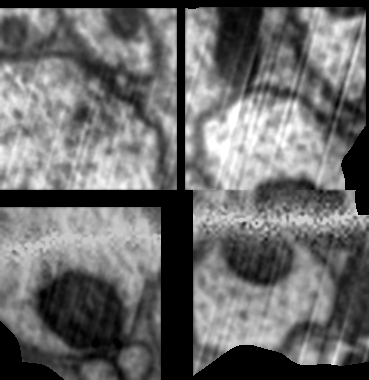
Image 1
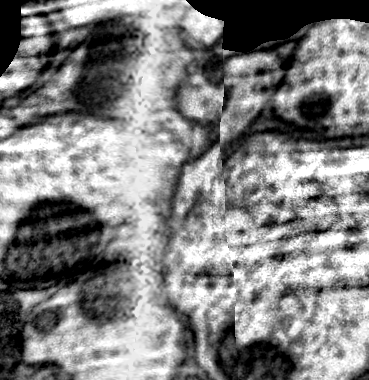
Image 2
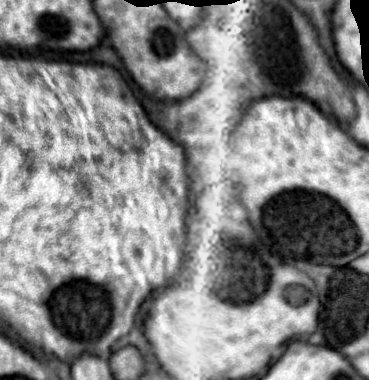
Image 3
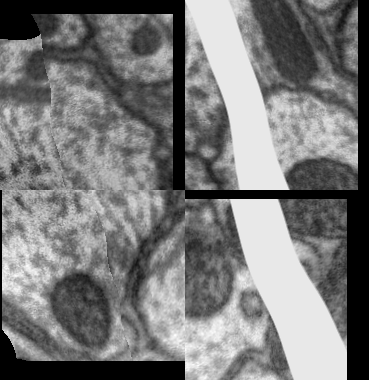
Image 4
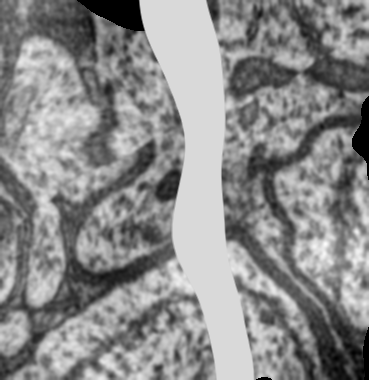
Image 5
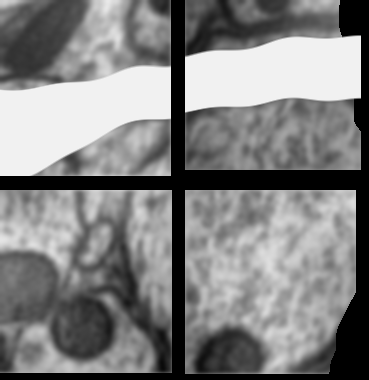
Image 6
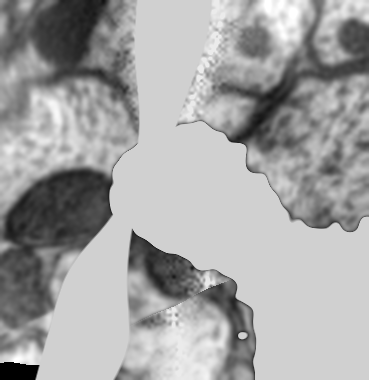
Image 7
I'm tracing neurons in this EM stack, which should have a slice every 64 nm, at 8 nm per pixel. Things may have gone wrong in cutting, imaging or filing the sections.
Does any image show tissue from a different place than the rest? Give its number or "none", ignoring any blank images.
5

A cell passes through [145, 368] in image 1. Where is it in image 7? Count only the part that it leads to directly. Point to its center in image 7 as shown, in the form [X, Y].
[243, 378]

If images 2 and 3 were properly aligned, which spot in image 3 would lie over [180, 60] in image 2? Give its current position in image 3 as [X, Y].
[195, 43]

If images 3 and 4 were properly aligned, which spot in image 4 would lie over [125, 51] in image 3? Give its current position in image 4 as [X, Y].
[105, 51]

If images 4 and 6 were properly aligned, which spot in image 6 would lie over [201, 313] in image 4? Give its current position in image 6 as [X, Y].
[83, 356]

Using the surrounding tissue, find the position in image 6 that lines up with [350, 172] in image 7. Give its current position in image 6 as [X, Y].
[274, 219]

